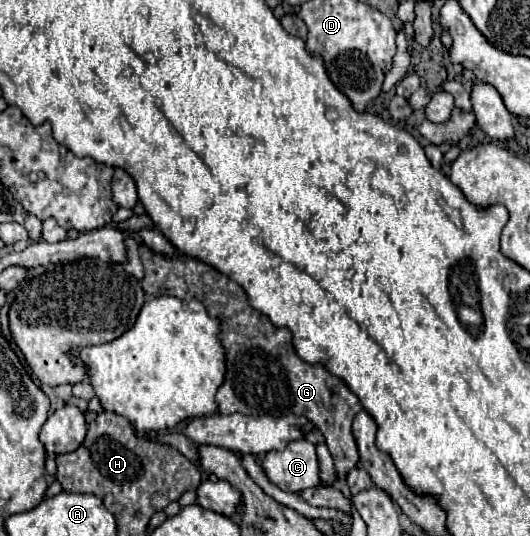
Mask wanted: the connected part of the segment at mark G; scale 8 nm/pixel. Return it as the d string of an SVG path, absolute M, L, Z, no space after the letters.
M140 246L140 254L142 254L142 264L146 270L146 276L142 280L142 288L146 294L154 294L154 296L174 296L174 298L196 298L200 300L210 316L220 318L222 322L222 344L226 348L226 380L220 386L218 394L216 394L216 402L218 402L218 412L220 414L254 414L254 416L286 416L286 414L304 414L308 420L314 422L314 426L324 434L326 438L326 446L334 458L336 470L340 480L346 480L346 474L356 466L358 462L358 448L356 448L356 440L352 436L352 420L354 416L362 410L360 400L354 392L350 392L350 388L338 380L336 376L332 376L322 364L308 364L302 358L296 356L294 346L292 346L292 334L288 328L276 328L268 322L268 318L264 318L264 314L260 314L258 310L254 310L248 304L246 292L240 284L232 282L228 276L220 274L216 268L194 260L194 258L168 258L168 256L154 256L152 250L148 246Z

